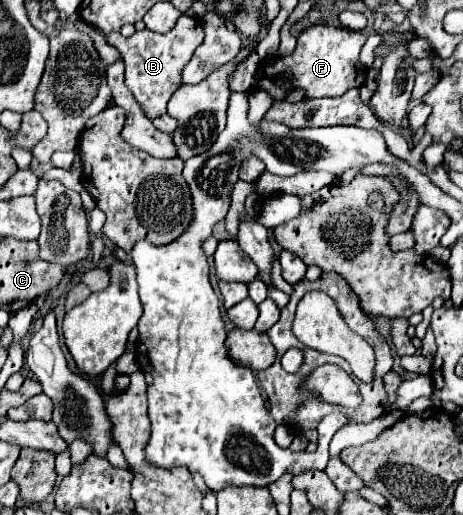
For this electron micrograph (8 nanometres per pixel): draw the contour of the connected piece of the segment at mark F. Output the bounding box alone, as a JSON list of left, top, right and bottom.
[256,26,366,100]

